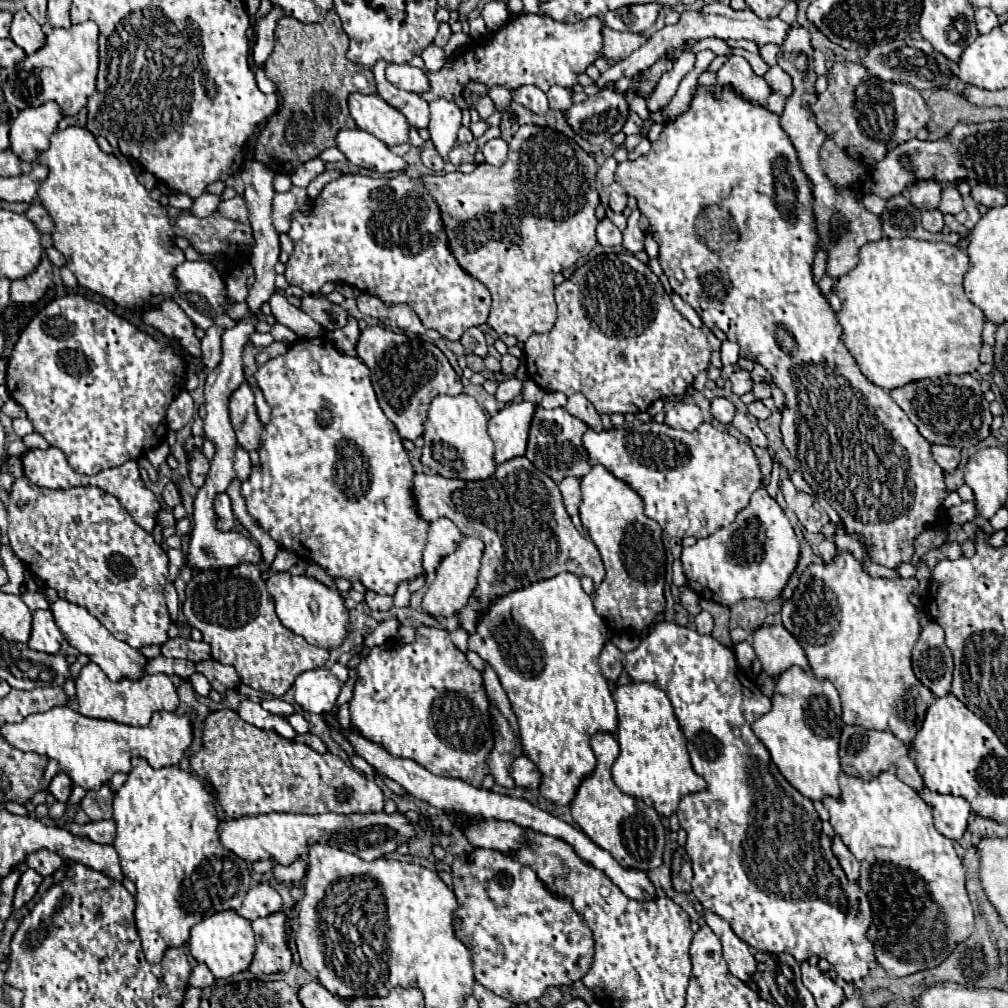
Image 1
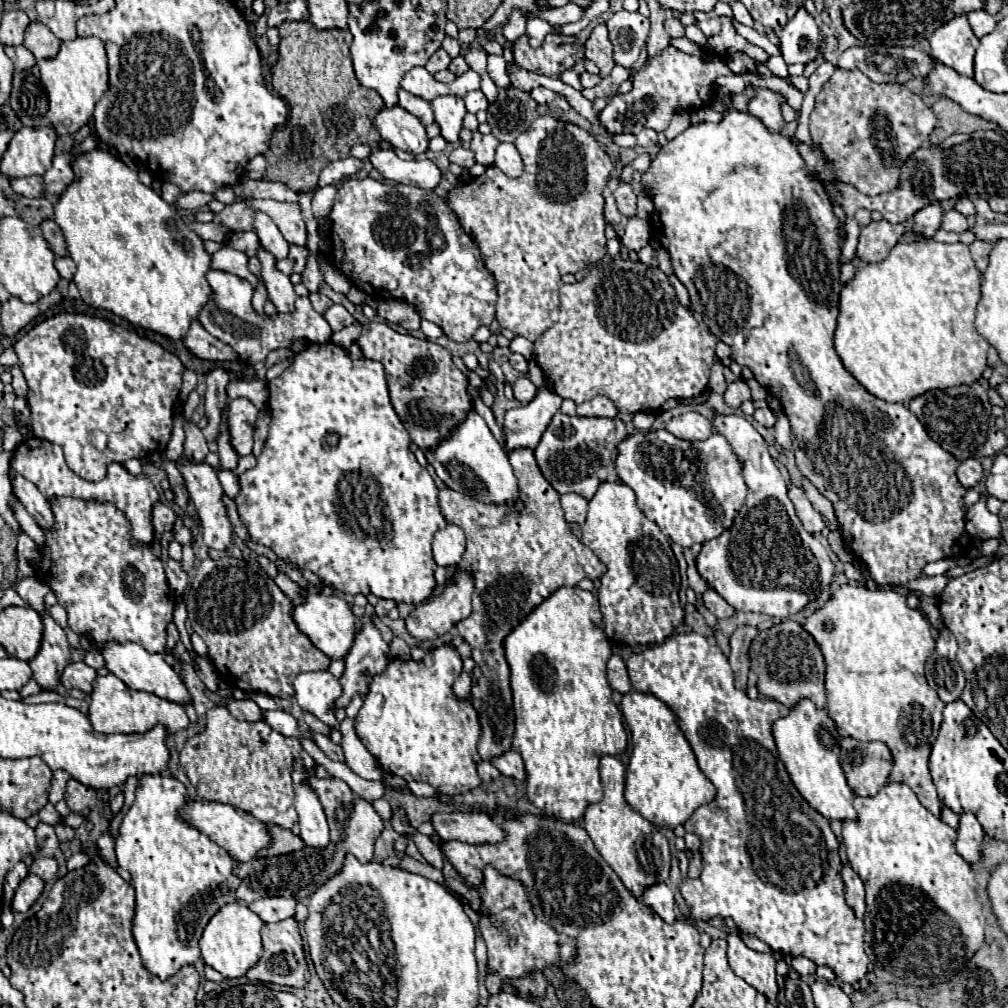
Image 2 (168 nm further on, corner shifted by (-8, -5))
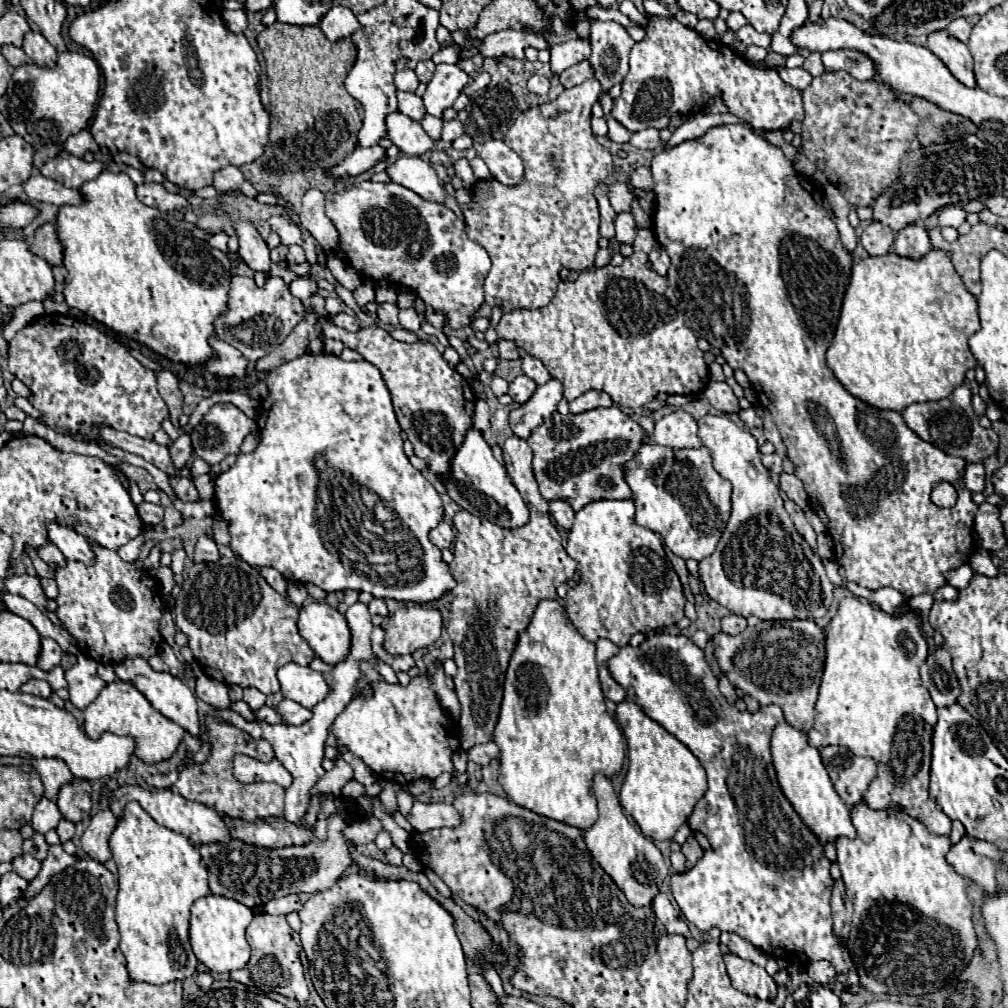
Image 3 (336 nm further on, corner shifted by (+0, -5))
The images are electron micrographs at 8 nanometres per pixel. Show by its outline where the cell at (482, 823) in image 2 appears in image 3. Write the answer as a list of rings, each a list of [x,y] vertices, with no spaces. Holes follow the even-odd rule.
[[[414,801],[410,813],[406,815],[410,825],[416,831],[430,831],[438,827],[456,827],[460,823],[460,815],[448,803],[422,803]]]

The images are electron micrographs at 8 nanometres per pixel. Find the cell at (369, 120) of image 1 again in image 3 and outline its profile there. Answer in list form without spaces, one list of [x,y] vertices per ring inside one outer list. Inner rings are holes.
[[[398,111],[386,117],[386,127],[388,139],[406,155],[424,155],[434,149],[434,141],[426,135],[422,125]]]

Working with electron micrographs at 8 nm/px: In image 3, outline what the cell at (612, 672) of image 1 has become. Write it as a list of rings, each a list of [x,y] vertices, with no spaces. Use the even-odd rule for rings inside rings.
[[[604,665],[600,667],[600,685],[602,685],[602,693],[606,699],[610,699],[614,703],[620,703],[626,699],[626,691],[612,679],[610,671]]]

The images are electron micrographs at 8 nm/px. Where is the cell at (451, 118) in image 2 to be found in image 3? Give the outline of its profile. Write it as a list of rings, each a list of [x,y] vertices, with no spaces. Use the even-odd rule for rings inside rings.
[[[436,65],[436,73],[426,87],[424,105],[434,117],[442,117],[442,111],[452,107],[456,97],[468,83],[468,75],[458,65]]]

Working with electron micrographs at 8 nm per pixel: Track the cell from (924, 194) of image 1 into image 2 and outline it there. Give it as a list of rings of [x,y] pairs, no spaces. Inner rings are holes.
[[[928,203],[924,209],[914,213],[912,229],[924,237],[932,237],[940,229],[940,221],[942,221],[940,203]]]

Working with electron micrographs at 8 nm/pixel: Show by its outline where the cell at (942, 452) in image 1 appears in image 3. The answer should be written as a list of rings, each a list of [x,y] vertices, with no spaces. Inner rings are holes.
[[[968,463],[964,471],[964,483],[972,493],[982,493],[984,491],[984,465],[982,463]]]

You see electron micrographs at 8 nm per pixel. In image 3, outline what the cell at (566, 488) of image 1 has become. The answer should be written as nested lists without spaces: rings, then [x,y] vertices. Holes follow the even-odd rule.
[[[552,501],[550,503],[550,515],[556,519],[556,523],[562,529],[570,531],[570,527],[574,523],[574,511],[572,511],[572,507],[566,501]]]

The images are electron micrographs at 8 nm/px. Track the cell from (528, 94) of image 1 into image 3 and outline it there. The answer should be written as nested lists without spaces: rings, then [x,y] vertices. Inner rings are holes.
[[[532,75],[528,79],[528,91],[536,95],[546,95],[548,93],[548,79],[542,75]]]

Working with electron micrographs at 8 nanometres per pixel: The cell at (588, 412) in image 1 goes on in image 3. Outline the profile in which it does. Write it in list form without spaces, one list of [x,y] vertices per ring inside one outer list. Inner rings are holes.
[[[588,391],[570,403],[570,413],[584,413],[596,407],[610,407],[612,399],[604,391]]]

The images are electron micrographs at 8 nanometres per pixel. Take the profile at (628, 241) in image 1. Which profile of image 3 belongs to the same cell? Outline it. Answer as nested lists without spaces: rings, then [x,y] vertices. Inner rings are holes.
[[[620,213],[616,217],[616,241],[618,243],[628,243],[632,245],[634,237],[636,237],[636,223],[634,223],[634,217],[632,213]]]

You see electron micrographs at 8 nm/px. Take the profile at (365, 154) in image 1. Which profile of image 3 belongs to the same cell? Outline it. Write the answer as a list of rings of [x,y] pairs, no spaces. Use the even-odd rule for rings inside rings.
[[[402,155],[386,171],[394,183],[412,189],[414,193],[418,193],[426,201],[444,203],[444,199],[446,199],[444,187],[440,183],[434,167],[424,157]]]

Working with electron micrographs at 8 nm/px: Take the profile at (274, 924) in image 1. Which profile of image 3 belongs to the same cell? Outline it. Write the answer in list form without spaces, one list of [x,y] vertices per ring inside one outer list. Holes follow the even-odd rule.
[[[260,913],[252,919],[246,929],[246,939],[252,947],[252,957],[244,969],[232,971],[230,977],[246,987],[256,987],[262,993],[280,993],[288,999],[296,999],[298,1003],[308,1001],[308,985],[304,979],[304,969],[298,959],[300,945],[292,937],[292,929],[286,921],[286,915],[268,915]]]

